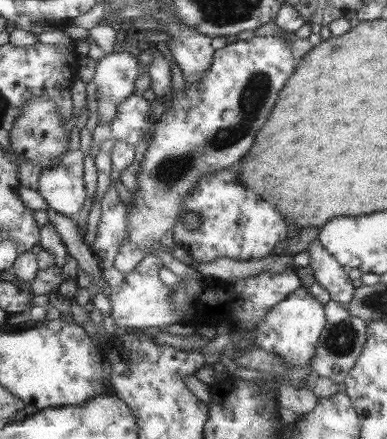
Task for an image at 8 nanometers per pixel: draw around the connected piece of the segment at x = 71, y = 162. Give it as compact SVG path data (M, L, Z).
M80 149L67 151L57 159L59 165L47 167L40 176L39 191L50 208L76 217L85 206L85 154Z

